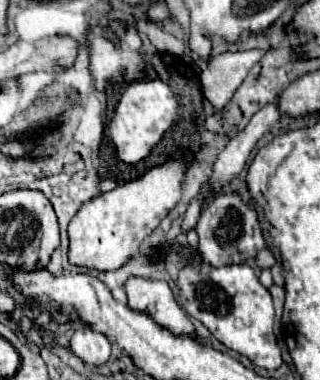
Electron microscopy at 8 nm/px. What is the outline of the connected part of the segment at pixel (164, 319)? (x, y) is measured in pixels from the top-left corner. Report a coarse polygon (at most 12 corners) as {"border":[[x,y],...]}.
{"border":[[131,276],[129,308],[175,334],[197,336],[167,282]]}

